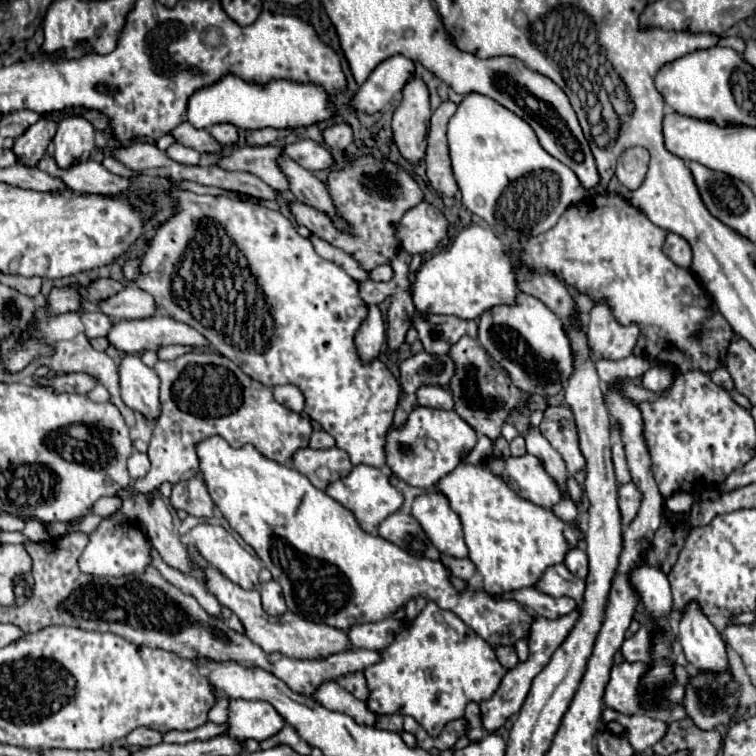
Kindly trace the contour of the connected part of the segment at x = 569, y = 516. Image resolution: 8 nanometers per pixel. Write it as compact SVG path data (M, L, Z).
M566 496L564 500L560 500L560 502L552 508L552 512L554 512L558 518L566 520L566 522L574 522L576 516L578 516L578 506L576 506L574 500L570 500L570 498Z

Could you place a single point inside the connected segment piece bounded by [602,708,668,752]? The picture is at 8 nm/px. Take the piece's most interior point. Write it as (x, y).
(644, 730)

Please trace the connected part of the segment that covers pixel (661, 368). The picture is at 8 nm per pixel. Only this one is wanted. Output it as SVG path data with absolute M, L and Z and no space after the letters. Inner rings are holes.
M664 364L652 366L642 378L642 386L652 392L668 390L672 382L674 382L674 370L672 370L672 366L664 366Z

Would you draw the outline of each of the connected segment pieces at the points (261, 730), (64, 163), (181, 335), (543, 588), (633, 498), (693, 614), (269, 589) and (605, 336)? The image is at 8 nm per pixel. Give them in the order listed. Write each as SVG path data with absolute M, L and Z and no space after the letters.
M230 700L230 730L228 734L236 740L254 738L258 742L274 736L286 726L286 720L262 700Z
M64 118L58 126L54 144L54 160L60 164L60 168L70 168L72 164L86 162L94 150L94 128L86 118Z
M152 316L144 320L120 320L112 326L108 340L114 348L124 350L126 354L136 354L144 350L158 350L168 344L180 344L190 348L208 348L208 340L196 332L196 328L188 328L188 324L180 324L168 316Z
M556 564L550 566L544 576L538 580L536 590L548 594L548 596L570 596L576 600L576 604L580 606L584 600L584 580L580 580L578 576L574 576L572 572L568 572L568 568L564 564Z
M628 482L628 484L620 484L618 486L618 494L620 494L620 512L622 512L622 522L624 526L628 526L636 517L636 512L640 508L640 500L642 494L638 492L638 488Z
M690 602L684 610L678 640L684 648L686 660L700 672L730 672L726 644L696 602Z
M270 580L260 584L260 594L262 594L262 606L270 616L280 616L286 612L286 602L278 582Z
M596 304L588 316L586 324L588 348L598 358L608 360L622 360L624 356L632 354L632 348L640 336L636 324L620 326L608 306Z

